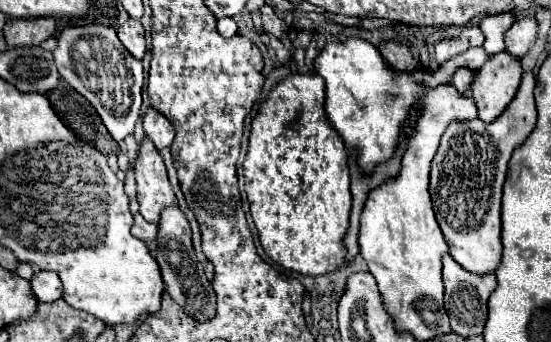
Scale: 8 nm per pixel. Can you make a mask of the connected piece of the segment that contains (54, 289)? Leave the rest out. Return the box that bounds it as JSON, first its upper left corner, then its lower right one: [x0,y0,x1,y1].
[31,272,61,302]

